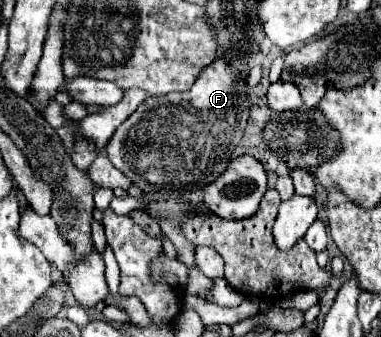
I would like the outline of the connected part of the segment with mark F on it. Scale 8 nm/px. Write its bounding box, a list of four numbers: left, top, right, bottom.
[105,59,249,195]

